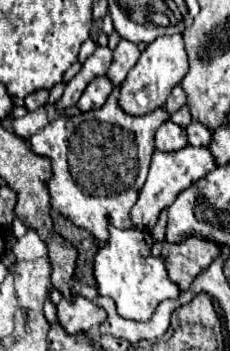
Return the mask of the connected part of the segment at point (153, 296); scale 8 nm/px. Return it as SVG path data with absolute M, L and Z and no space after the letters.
M115 226L109 228L109 240L107 244L97 252L95 256L95 280L97 290L101 296L111 296L117 304L117 312L121 318L147 322L155 308L163 300L177 300L179 298L179 286L171 284L167 278L167 268L163 264L163 258L155 258L151 254L151 242L149 234L129 228L119 230Z

